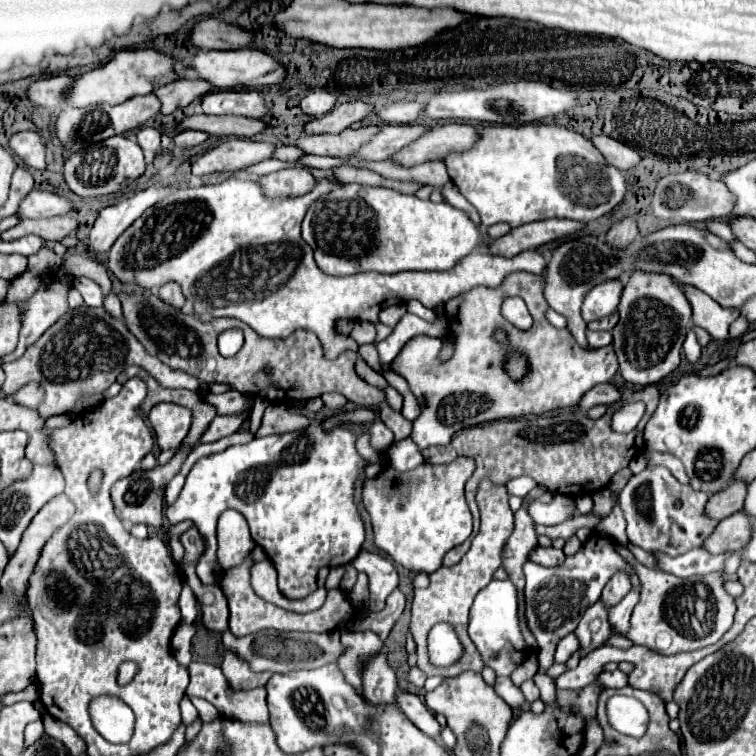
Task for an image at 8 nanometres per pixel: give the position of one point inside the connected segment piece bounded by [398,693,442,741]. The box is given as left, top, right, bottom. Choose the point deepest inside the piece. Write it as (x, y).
(414, 709)

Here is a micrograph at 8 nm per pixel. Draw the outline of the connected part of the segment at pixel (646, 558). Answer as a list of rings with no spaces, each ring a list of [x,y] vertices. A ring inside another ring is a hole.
[[[630,541],[628,543],[627,548],[633,553],[633,555],[638,560],[638,562],[640,562],[644,566],[646,566],[650,569],[657,569],[658,568],[657,560],[653,554],[648,553],[639,547],[636,547],[632,543],[630,543]]]

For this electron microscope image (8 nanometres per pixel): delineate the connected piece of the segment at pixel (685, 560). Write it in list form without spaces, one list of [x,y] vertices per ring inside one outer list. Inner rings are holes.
[[[692,549],[680,557],[660,557],[660,555],[656,555],[656,557],[658,557],[658,565],[662,571],[672,573],[682,579],[688,579],[694,575],[704,577],[708,573],[720,571],[730,555],[734,555],[734,553],[712,555],[712,553],[706,553],[704,549]]]

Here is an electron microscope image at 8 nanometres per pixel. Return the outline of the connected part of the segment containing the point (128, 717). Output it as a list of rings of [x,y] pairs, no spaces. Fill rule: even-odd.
[[[100,695],[90,701],[92,725],[104,731],[102,737],[110,743],[127,743],[134,732],[135,715],[132,709],[118,697]]]

